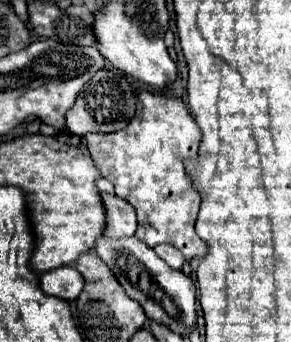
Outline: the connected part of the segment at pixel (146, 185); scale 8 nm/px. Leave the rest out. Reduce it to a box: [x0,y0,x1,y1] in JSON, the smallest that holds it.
[85,88,207,260]

